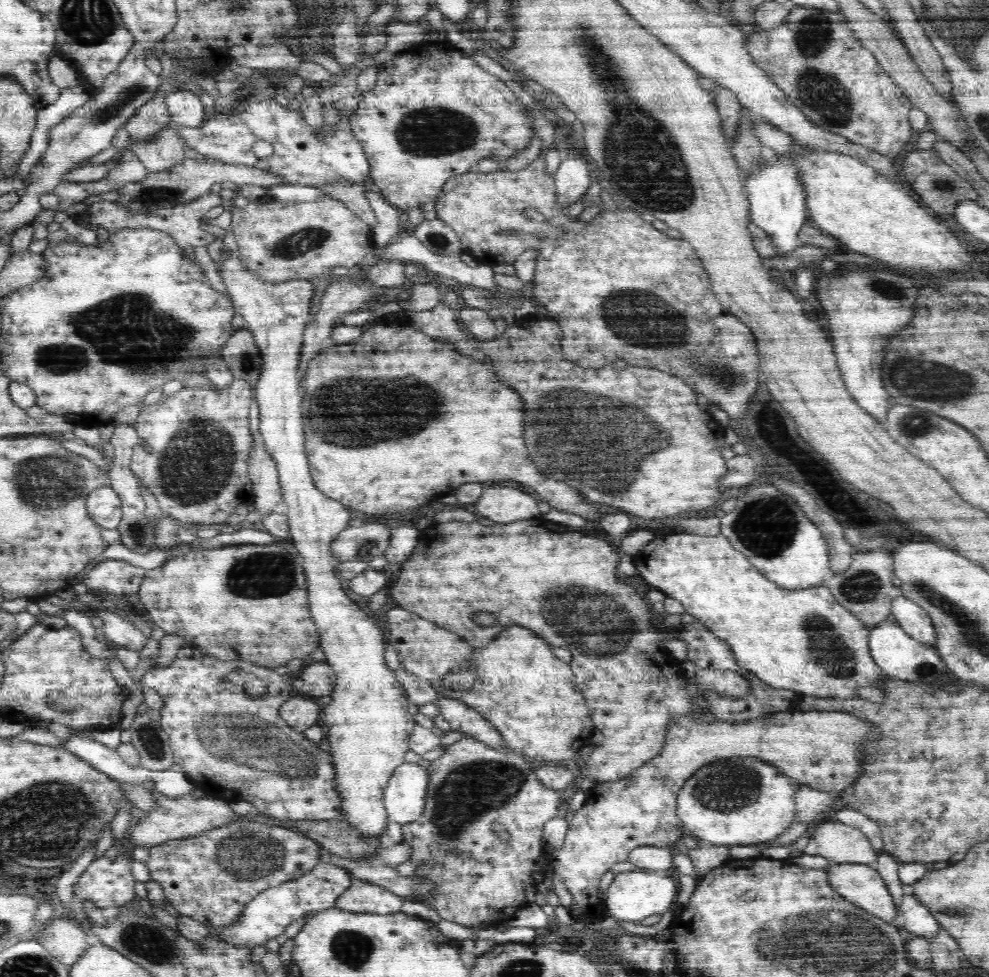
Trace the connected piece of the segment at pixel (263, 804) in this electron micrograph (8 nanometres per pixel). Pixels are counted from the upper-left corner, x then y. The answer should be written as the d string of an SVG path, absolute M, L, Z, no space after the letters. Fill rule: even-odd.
M205 655L205 657L201 659L196 659L195 656L189 658L176 657L169 664L159 663L156 667L153 666L142 676L140 684L142 686L148 686L148 688L154 688L157 694L165 701L164 706L160 709L159 723L167 733L175 763L176 765L180 764L180 768L184 766L184 770L186 770L185 776L188 776L190 782L192 782L197 789L204 791L204 794L213 798L222 798L230 803L248 801L250 804L254 805L260 813L273 818L278 818L281 821L286 819L289 821L338 821L342 819L342 815L340 815L340 797L338 797L337 792L335 792L333 784L335 769L334 766L331 765L330 754L326 754L326 752L320 750L317 744L310 742L304 733L296 731L294 727L290 727L290 725L284 721L282 715L280 715L281 706L292 695L292 691L286 682L285 676L280 675L274 671L274 669L269 669L250 661L221 661L216 657ZM232 671L246 671L253 674L255 677L258 677L260 680L264 680L264 682L266 682L266 696L258 696L258 698L255 696L247 696L241 686L225 682L225 680L223 680L224 675Z

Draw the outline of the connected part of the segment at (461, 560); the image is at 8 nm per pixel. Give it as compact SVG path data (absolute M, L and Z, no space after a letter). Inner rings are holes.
M539 515L508 522L506 526L500 522L462 522L462 518L450 518L450 522L432 526L420 536L412 558L407 556L404 560L402 576L392 590L392 598L398 602L398 607L430 618L430 622L438 622L438 627L454 632L466 641L473 653L478 653L474 648L484 648L502 626L530 626L530 630L538 630L546 642L560 648L568 646L578 688L584 694L595 728L603 735L602 744L585 759L586 770L590 781L617 782L660 754L667 720L672 714L692 714L696 708L692 698L704 697L706 690L729 698L744 698L750 692L750 685L738 673L714 669L696 670L687 678L681 663L672 658L668 648L671 632L661 628L652 607L646 604L644 596L650 586L644 580L637 584L637 589L625 584L620 586L618 563L626 558L626 553L622 554L622 550L602 534L586 534L595 532L590 527L554 530L555 525L550 524ZM480 610L494 612L498 626L476 626L470 616Z

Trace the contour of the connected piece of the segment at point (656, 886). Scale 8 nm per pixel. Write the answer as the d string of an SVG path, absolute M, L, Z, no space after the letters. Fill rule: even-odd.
M624 872L616 875L608 887L605 903L607 910L617 920L640 923L652 914L668 912L668 908L676 904L679 886L677 879L661 872Z

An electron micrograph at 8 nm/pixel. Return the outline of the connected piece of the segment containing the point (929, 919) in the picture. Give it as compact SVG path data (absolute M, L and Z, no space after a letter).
M906 890L906 894L902 897L902 902L899 904L900 916L904 920L903 927L918 936L932 938L938 934L941 926L930 913L930 909L919 904L911 892Z

